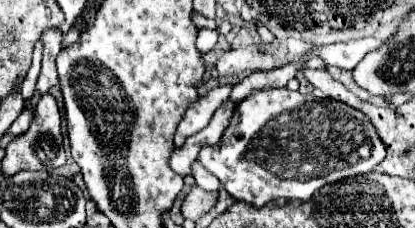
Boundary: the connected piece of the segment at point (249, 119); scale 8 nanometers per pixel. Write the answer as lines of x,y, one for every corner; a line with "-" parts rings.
286,87
252,93
238,101
222,139
216,145
204,145
198,153
198,161
206,171
218,177
222,189
226,189
234,201
244,201
252,207
264,207
280,197
308,201
314,191
332,181
370,173
384,157
384,143
364,113
350,109
342,101
320,99
312,93
302,95
300,91
290,91

